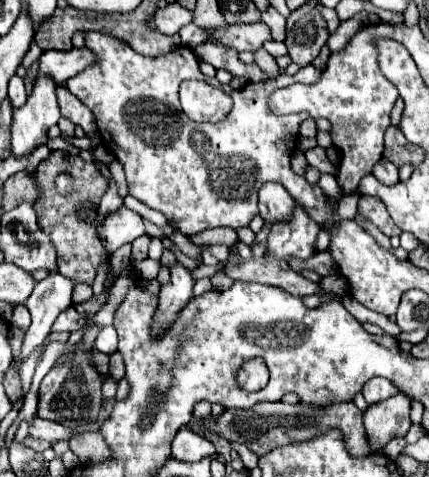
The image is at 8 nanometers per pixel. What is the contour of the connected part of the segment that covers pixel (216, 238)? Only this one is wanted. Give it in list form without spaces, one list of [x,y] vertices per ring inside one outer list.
[[[213,228],[213,230],[205,230],[201,234],[193,236],[195,244],[225,244],[225,246],[233,246],[237,242],[237,232],[229,230],[229,228]]]

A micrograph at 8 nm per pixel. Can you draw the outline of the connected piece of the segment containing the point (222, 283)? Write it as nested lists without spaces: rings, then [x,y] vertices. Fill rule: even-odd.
[[[219,270],[215,276],[211,276],[211,284],[215,290],[227,290],[227,288],[231,288],[233,280],[223,270]]]

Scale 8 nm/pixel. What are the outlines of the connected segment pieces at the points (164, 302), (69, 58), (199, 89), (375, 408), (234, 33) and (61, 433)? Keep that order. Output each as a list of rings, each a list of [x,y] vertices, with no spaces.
[[[175,262],[171,266],[169,284],[161,286],[161,292],[159,292],[159,312],[155,316],[153,334],[167,328],[175,320],[177,312],[191,300],[193,284],[195,280],[191,276],[191,270],[185,268],[181,262]]]
[[[85,46],[67,52],[47,50],[39,58],[39,72],[53,78],[53,82],[57,84],[65,84],[71,76],[79,74],[91,62],[93,62],[93,54]]]
[[[201,80],[181,82],[179,96],[183,112],[195,122],[219,122],[231,112],[233,106],[229,94]]]
[[[395,394],[383,402],[371,404],[365,410],[365,430],[369,436],[371,452],[381,452],[383,446],[397,438],[405,436],[411,428],[411,398],[407,394]]]
[[[265,22],[255,24],[229,24],[223,30],[215,30],[215,38],[221,40],[225,46],[233,46],[237,52],[259,50],[265,42],[273,40],[271,30]]]
[[[35,418],[35,420],[29,424],[29,436],[31,436],[31,438],[37,438],[37,440],[57,442],[57,440],[69,440],[73,434],[71,434],[69,428],[65,428],[65,426],[57,424],[57,422]]]

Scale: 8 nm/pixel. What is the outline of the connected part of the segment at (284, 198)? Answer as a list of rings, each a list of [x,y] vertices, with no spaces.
[[[265,182],[259,188],[259,214],[263,220],[277,222],[291,214],[293,198],[277,182]]]

